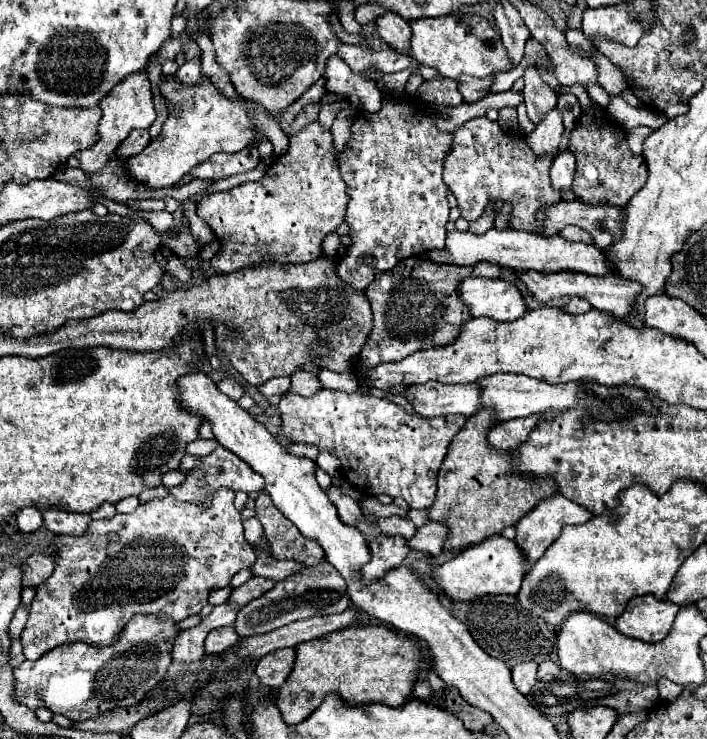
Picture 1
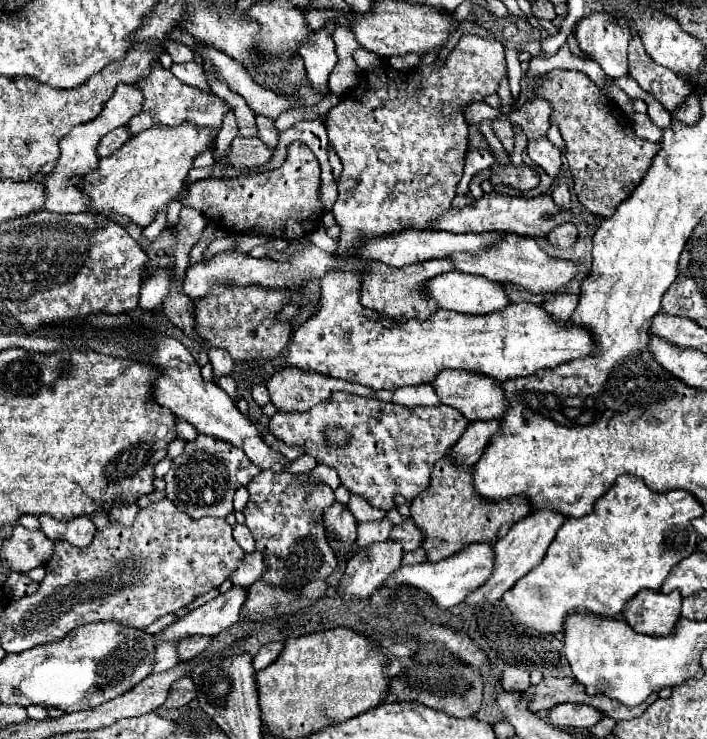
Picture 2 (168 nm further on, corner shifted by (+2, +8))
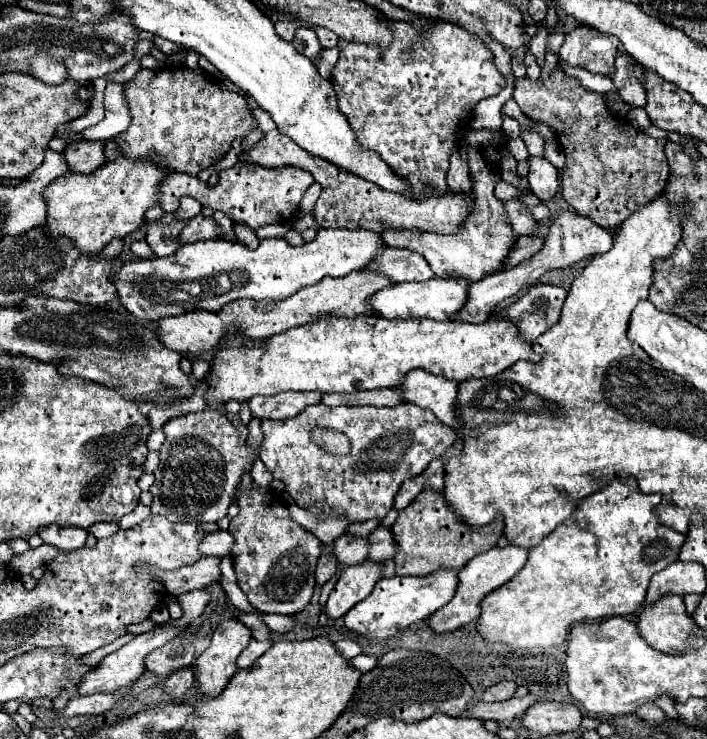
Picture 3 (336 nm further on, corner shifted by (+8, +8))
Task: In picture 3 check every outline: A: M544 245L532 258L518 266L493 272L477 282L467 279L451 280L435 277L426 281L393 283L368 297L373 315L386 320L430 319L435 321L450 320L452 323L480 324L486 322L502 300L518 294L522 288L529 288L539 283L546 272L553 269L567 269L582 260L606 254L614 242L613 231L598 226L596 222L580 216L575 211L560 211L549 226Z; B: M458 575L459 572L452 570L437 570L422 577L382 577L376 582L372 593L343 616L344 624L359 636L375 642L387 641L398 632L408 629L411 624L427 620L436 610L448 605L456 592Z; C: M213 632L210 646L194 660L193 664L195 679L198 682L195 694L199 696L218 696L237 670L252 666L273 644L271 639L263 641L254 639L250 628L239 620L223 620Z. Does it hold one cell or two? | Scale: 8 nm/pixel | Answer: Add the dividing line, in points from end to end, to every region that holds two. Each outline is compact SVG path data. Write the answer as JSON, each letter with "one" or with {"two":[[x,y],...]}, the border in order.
{"A":{"two":[[470,282],[464,303],[449,318]]},"B":"one","C":{"two":[[252,638],[235,660],[235,665],[239,668]]}}

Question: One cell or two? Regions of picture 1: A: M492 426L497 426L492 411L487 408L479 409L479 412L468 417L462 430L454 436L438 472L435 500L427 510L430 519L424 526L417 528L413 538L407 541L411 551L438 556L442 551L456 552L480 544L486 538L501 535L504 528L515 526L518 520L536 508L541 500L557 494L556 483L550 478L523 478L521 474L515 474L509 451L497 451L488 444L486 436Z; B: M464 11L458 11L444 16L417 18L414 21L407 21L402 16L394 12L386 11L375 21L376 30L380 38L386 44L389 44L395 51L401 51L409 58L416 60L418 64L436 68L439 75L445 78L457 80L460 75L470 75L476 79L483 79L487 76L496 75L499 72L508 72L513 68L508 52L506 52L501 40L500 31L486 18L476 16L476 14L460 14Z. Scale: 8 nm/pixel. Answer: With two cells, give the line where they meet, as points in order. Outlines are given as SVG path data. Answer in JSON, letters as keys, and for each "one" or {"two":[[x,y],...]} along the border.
{"A":{"two":[[429,521],[439,521],[447,529],[447,536],[442,547],[443,550]]},"B":{"two":[[409,21],[411,35],[408,47],[404,52]]}}

